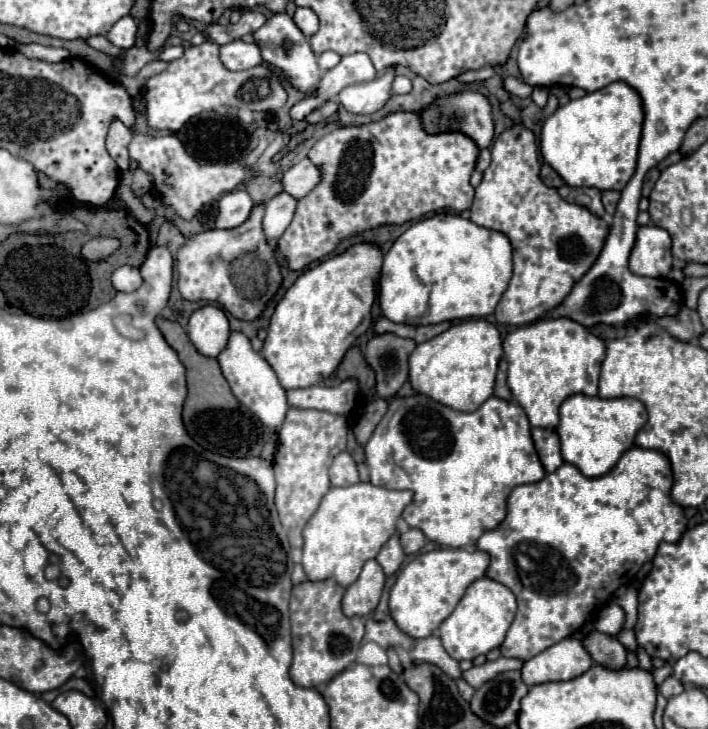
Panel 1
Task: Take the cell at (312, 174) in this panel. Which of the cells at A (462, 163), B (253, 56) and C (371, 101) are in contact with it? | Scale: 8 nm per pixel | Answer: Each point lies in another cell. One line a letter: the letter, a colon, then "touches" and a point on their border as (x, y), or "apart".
A: touches (320, 175)
B: apart
C: apart

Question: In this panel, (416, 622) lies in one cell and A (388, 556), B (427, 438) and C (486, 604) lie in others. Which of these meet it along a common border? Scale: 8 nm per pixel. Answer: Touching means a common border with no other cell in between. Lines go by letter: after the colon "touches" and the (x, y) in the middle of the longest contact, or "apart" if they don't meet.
A: touches (401, 566)
B: touches (457, 547)
C: touches (458, 601)

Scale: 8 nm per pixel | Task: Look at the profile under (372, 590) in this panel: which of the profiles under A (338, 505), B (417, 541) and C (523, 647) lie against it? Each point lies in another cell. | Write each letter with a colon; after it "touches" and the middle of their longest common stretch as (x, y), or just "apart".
A: touches (360, 572)
B: apart
C: apart

